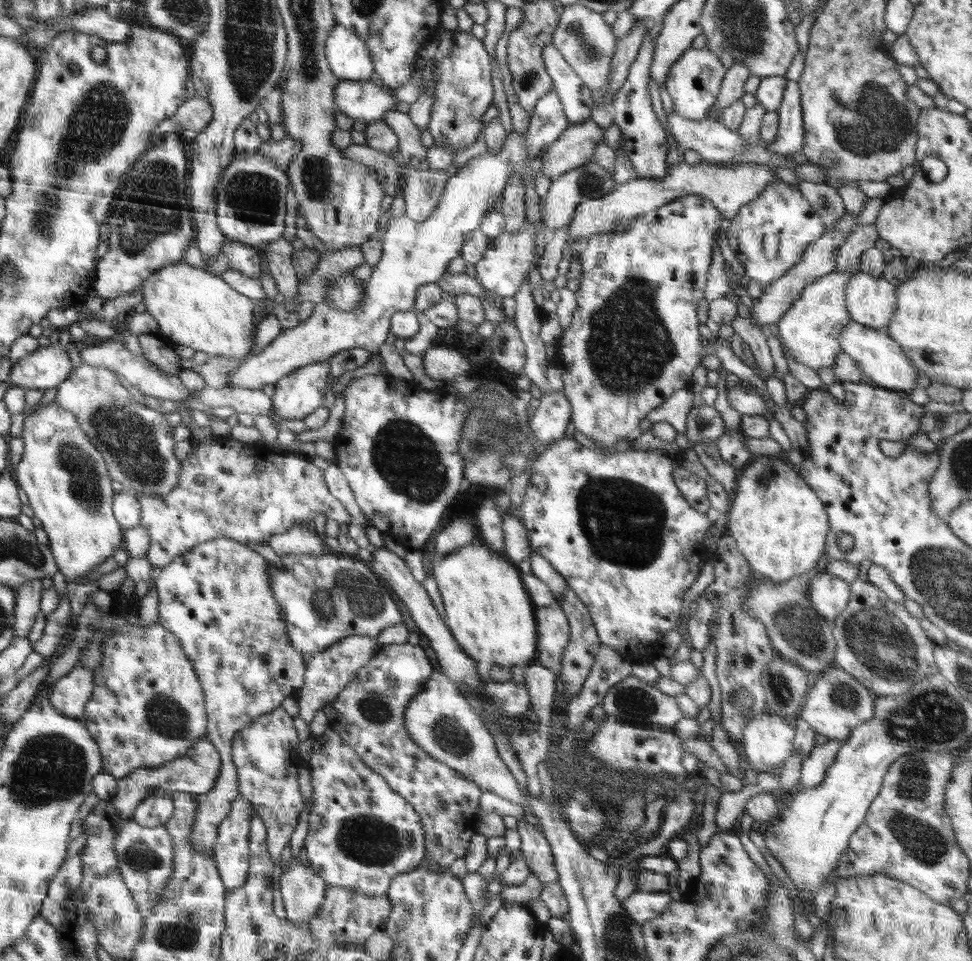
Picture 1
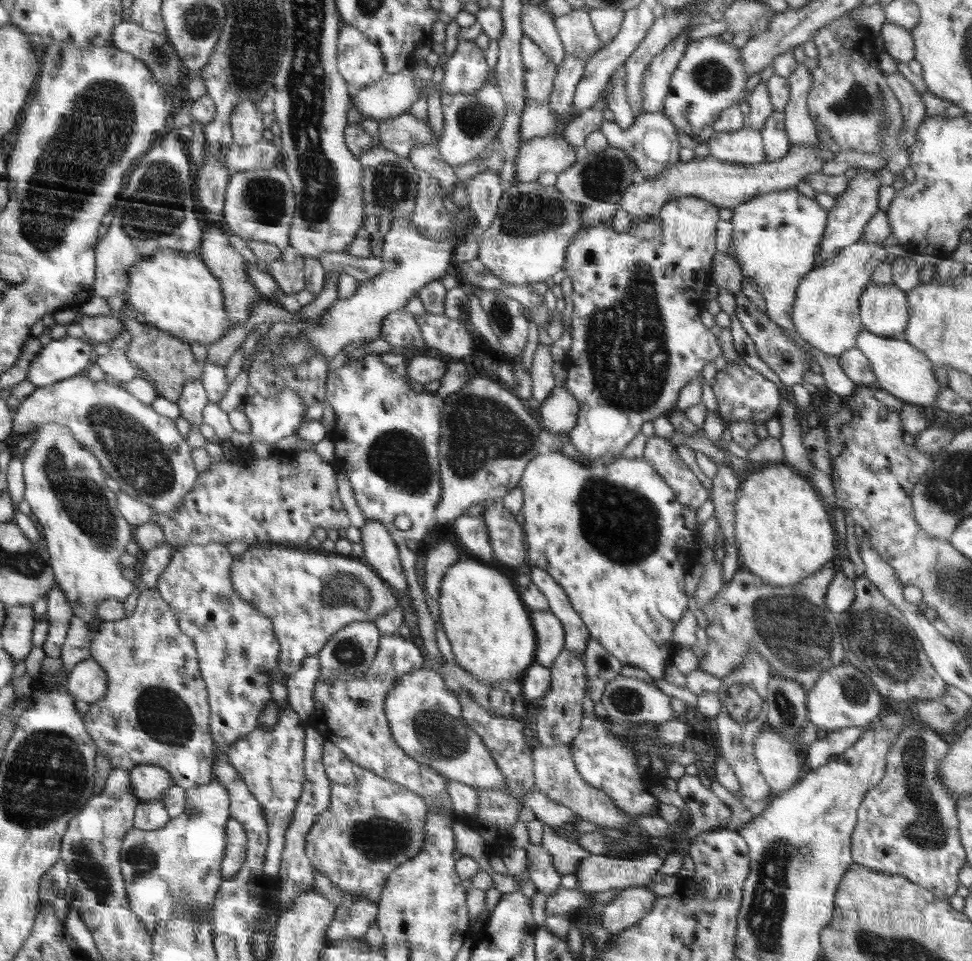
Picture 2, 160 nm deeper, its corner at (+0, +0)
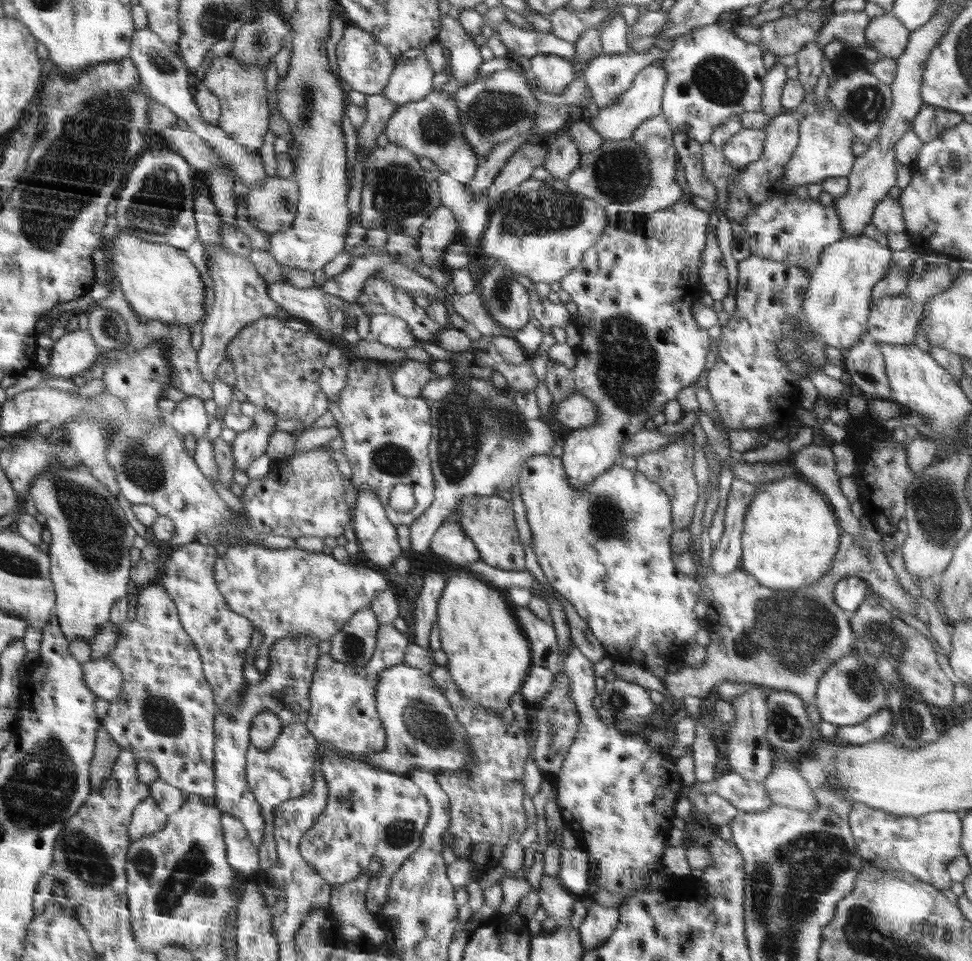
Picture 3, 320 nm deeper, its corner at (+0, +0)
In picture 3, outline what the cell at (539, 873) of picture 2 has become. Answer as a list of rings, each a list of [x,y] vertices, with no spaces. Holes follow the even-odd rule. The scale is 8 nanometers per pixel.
[[[542,874],[538,896],[540,907],[554,919],[558,928],[570,926],[574,904],[574,895],[571,892],[564,888],[556,878]]]

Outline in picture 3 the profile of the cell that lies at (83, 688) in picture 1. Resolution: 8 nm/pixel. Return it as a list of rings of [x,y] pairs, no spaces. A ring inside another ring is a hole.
[[[92,659],[82,664],[85,683],[99,698],[114,702],[121,692],[123,674],[110,659]]]

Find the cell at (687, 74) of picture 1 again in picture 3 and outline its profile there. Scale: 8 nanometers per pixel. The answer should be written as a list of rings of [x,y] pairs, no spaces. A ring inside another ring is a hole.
[[[717,22],[693,28],[671,41],[663,60],[666,84],[661,100],[661,115],[674,132],[687,134],[696,142],[711,140],[712,131],[731,116],[760,112],[764,67],[762,49],[748,43]]]

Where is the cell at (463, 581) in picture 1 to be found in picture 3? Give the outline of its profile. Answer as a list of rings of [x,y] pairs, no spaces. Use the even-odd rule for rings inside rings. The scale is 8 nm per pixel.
[[[455,567],[454,570],[456,568],[464,572],[456,572],[454,576],[448,574],[448,580],[437,604],[441,649],[448,658],[446,667],[466,700],[500,712],[510,704],[512,696],[519,692],[532,667],[530,645],[515,619],[514,605],[507,600],[502,590],[492,587],[465,569]]]

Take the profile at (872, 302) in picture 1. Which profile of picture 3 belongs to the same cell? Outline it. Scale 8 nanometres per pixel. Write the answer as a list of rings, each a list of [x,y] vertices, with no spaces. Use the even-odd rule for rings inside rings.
[[[905,295],[878,299],[871,303],[867,336],[886,344],[914,345],[919,330],[922,305]]]

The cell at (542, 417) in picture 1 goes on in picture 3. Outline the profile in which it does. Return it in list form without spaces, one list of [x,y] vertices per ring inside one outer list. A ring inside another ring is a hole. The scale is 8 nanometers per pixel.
[[[576,393],[556,405],[555,420],[573,430],[594,426],[598,421],[596,406],[585,396]]]

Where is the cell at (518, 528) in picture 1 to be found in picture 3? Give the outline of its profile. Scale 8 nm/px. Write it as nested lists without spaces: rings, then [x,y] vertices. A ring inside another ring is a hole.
[[[505,495],[461,496],[455,512],[460,512],[459,523],[478,549],[480,560],[502,570],[521,571],[525,569],[525,550],[516,528],[513,501]]]

